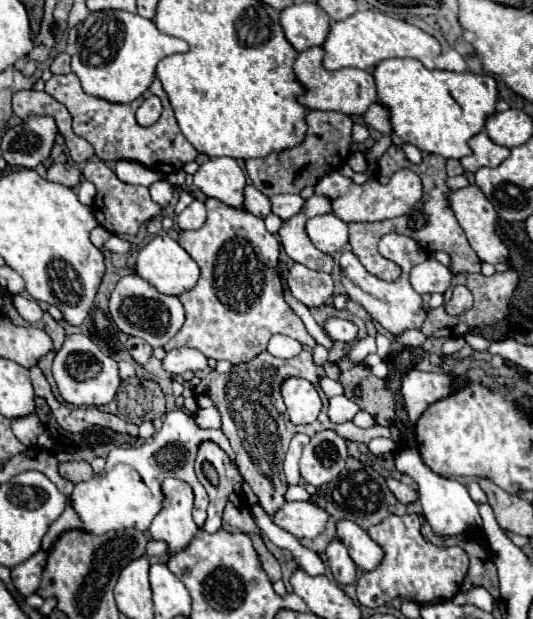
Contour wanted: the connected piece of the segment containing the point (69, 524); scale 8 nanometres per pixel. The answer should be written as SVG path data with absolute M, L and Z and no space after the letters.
M63 512L47 530L43 536L43 550L49 552L55 544L55 540L65 532L65 530L83 530L81 518L77 518L77 512Z

